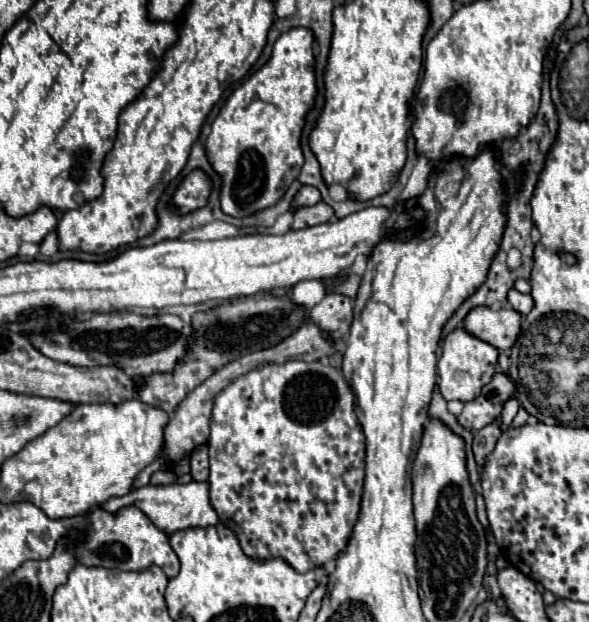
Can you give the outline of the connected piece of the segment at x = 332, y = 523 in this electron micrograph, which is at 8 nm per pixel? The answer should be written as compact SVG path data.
M285 362L285 364L269 364L259 370L247 372L239 376L235 382L231 382L225 390L221 390L215 398L213 406L213 420L211 420L211 436L209 436L209 462L211 462L211 504L217 510L221 522L235 530L239 544L243 552L251 558L269 560L281 556L285 562L289 562L297 572L307 572L317 566L325 566L329 560L337 558L339 550L347 546L347 538L351 534L351 526L355 524L355 518L359 514L359 502L363 494L363 476L365 476L365 438L363 430L355 416L355 396L351 392L351 386L343 378L339 370L335 370L329 364L323 362Z

